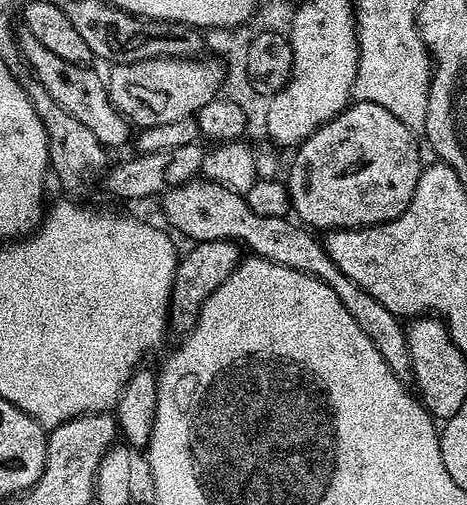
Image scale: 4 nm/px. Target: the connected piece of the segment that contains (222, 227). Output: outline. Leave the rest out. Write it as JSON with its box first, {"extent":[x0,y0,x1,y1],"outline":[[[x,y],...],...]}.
{"extent":[163,180,415,384],"outline":[[[192,180],[173,186],[163,191],[163,214],[167,217],[166,225],[172,231],[180,230],[185,237],[191,238],[192,243],[208,242],[209,240],[229,240],[239,243],[240,247],[251,249],[250,253],[256,258],[267,258],[271,262],[281,264],[285,268],[299,270],[302,274],[313,276],[321,280],[341,300],[345,312],[353,316],[357,328],[369,336],[369,340],[381,352],[381,360],[389,364],[393,376],[405,384],[410,383],[415,377],[411,367],[409,356],[409,344],[407,343],[407,331],[404,323],[394,314],[373,300],[365,288],[353,284],[349,276],[345,276],[337,264],[329,256],[322,241],[319,242],[314,233],[308,227],[292,220],[290,217],[278,218],[277,216],[257,216],[253,208],[249,208],[246,197],[230,187],[219,182],[208,180]]]}

